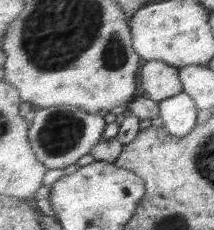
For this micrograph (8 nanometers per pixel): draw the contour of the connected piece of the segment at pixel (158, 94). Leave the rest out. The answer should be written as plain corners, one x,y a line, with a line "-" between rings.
163,60
147,61
143,66
143,85
145,96
159,103
185,92
181,68
169,65

